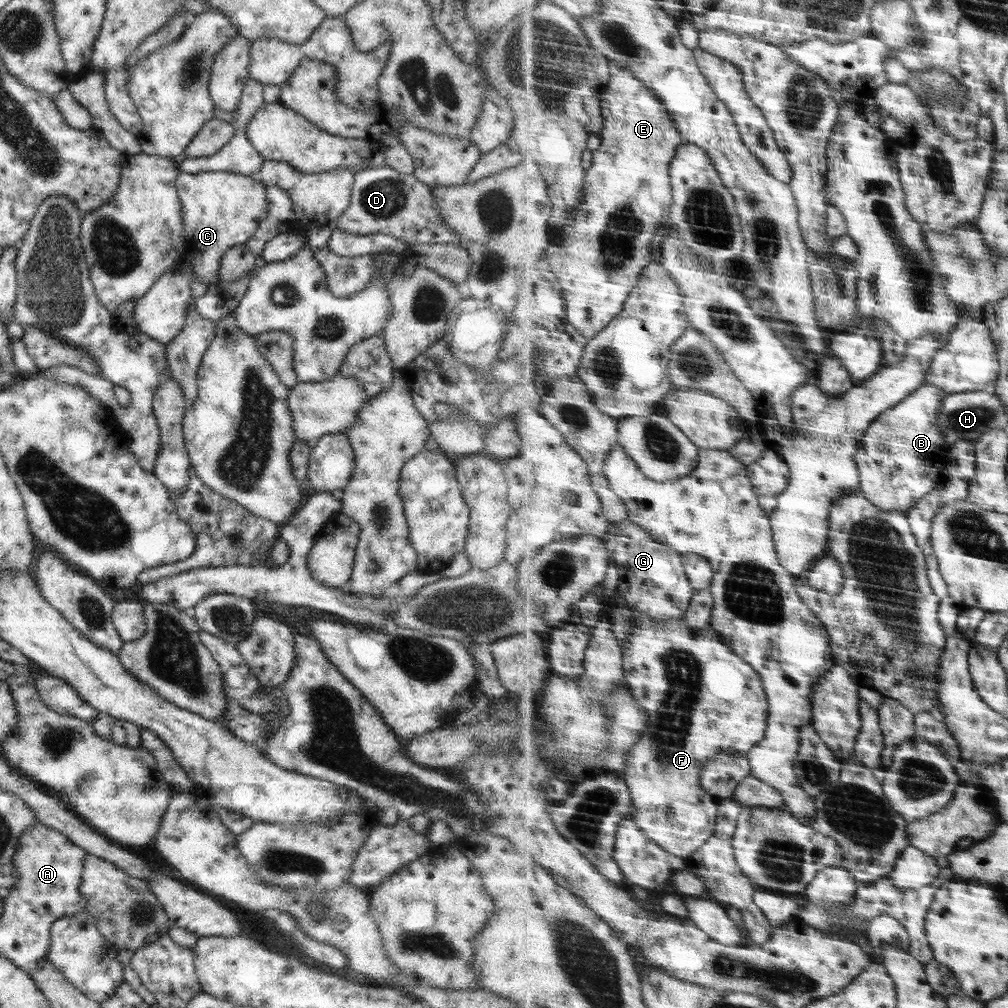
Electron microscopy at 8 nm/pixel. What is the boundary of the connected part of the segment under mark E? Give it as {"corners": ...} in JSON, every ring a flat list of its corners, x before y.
{"corners":[[619,66,619,69,613,72,613,78,608,95,603,100,606,109,604,113,606,117,606,126,604,126,604,130,600,133,602,134,604,142,602,142,602,146,597,151,594,151,595,164,593,168,587,170,586,197,584,204,580,204,580,206,576,208,572,224,566,224,566,228,564,228,565,231,560,234,560,237,564,236,564,240,566,240,564,246,560,246,560,248,554,248,554,246,552,246,552,248,550,248,550,256,548,256,548,258,550,258,549,261,552,262,552,268,554,268,554,272,556,272,556,276,560,278,560,282,562,282,562,286,564,286,564,294,566,294,566,300,568,300,567,310,568,314,570,314,570,322,572,322,584,336,588,336,588,338,598,336,598,334,604,331,604,328,624,310,624,304,626,304,628,296,632,294,632,290,636,288,640,274,644,272,646,266,652,264,652,255,655,254,654,239,656,239,656,233,662,230,662,225,664,225,664,223,672,222,673,219,672,205,674,205,675,193,672,184,671,165,677,156,679,147,685,143,674,115,668,110,668,106,664,104,662,98,651,88,648,88,644,80,640,80,632,70,622,68,622,66]]}

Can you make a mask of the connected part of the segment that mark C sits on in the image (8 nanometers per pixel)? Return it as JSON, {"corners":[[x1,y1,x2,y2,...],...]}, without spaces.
{"corners":[[185,170,178,171,175,182,178,198,182,203,182,217,184,217,184,252,180,268,191,266,196,281,210,286,219,278,220,259,224,252,236,244,248,242,258,228,259,221,268,214,265,184,252,177,230,172,198,172,192,174]]}

